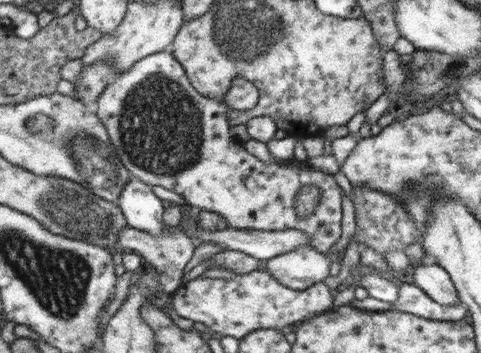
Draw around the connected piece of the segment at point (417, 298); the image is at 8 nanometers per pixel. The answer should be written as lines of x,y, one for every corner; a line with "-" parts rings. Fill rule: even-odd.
401,279
397,287
397,299
391,303
391,310
433,321
457,322
465,315
465,307
459,301
455,305
439,305
413,283

